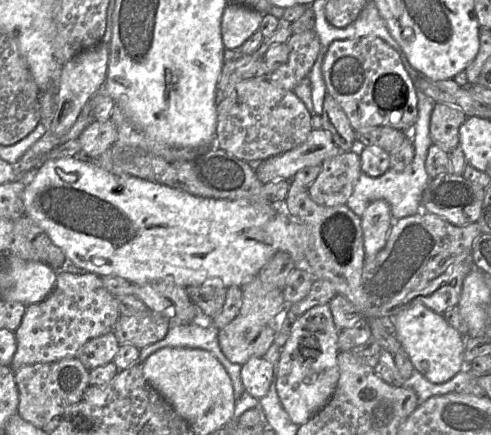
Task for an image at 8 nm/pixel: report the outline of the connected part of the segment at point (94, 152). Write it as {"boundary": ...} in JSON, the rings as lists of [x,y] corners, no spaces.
{"boundary":[[[93,120],[78,138],[82,149],[81,156],[98,157],[115,144],[117,137],[116,126],[111,120],[106,122]]]}

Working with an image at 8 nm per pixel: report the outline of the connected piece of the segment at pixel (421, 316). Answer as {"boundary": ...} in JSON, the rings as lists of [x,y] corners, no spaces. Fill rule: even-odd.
{"boundary":[[[415,304],[393,317],[395,336],[408,355],[413,367],[432,383],[443,383],[454,377],[463,367],[464,339],[439,314],[424,306]]]}

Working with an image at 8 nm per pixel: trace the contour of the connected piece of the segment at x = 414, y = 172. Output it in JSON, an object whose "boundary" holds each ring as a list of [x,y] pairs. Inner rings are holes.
{"boundary":[[[417,89],[418,98],[418,118],[409,134],[413,143],[415,154],[412,162],[400,172],[388,169],[379,177],[371,177],[361,173],[354,187],[352,195],[347,200],[346,205],[359,217],[361,217],[367,206],[375,200],[385,200],[391,209],[391,215],[394,220],[414,215],[422,210],[422,196],[431,178],[429,177],[425,162],[429,147],[432,145],[430,138],[430,119],[436,104],[434,100]]]}

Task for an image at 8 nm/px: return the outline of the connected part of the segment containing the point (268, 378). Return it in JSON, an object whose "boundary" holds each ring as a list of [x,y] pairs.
{"boundary":[[[264,357],[250,358],[241,366],[245,391],[257,399],[267,395],[273,378],[273,365]]]}

